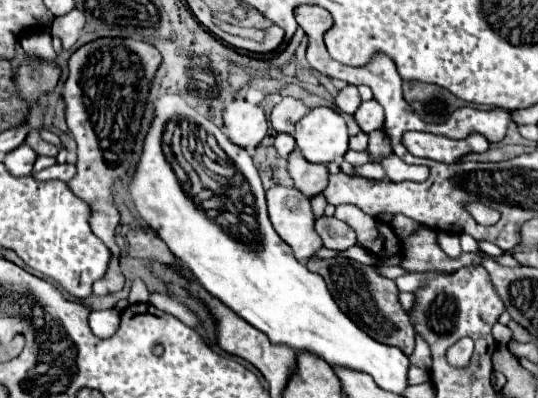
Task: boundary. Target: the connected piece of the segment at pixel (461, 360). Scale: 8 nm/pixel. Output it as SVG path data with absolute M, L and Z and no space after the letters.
M461 338L447 350L447 360L453 366L467 366L469 358L473 354L473 342L471 338Z

